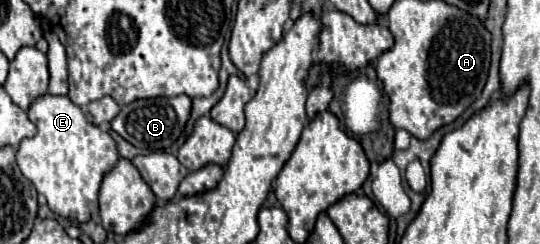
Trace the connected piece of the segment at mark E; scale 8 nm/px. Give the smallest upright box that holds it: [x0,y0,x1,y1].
[16,94,118,224]

